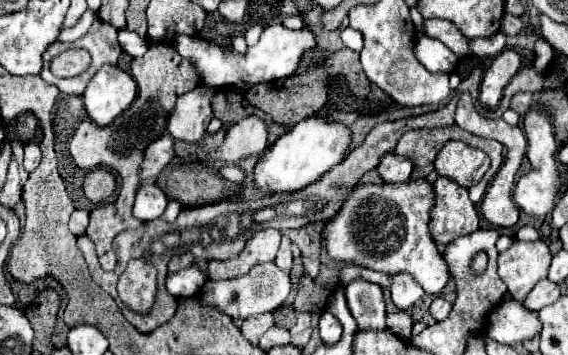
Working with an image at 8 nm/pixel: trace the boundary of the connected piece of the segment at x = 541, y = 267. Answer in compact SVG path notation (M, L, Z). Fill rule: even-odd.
M514 238L512 246L498 256L498 274L506 282L512 298L524 302L524 296L548 274L552 254L542 240L522 242Z

